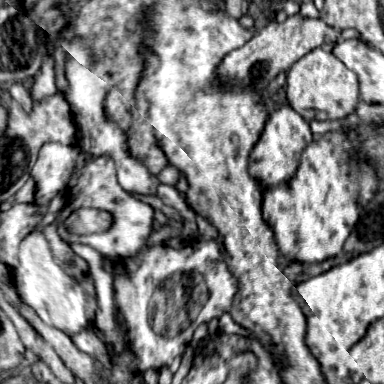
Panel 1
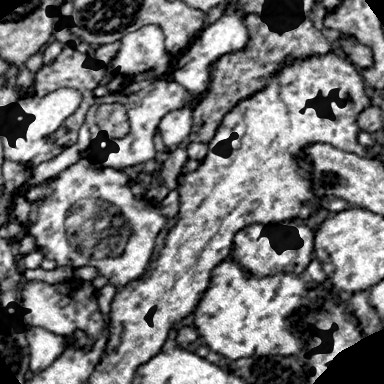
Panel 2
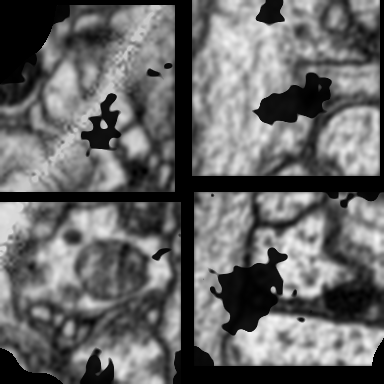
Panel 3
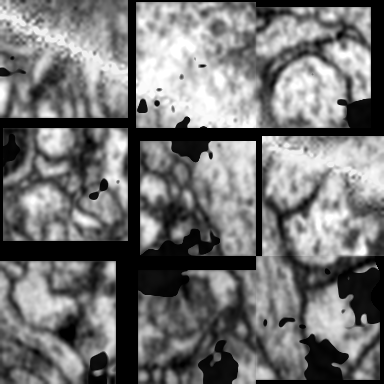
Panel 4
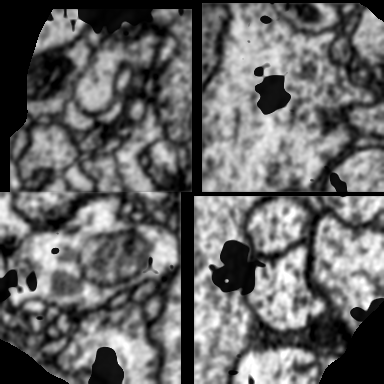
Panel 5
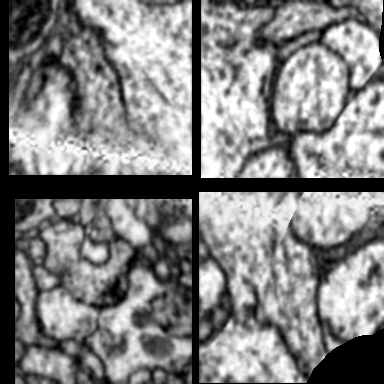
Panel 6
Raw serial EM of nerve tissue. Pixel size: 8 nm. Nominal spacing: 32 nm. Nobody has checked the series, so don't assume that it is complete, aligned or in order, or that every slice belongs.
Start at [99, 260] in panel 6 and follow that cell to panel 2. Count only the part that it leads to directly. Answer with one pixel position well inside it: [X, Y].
[145, 103]

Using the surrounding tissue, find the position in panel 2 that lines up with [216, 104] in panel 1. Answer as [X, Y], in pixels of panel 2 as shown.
[273, 168]

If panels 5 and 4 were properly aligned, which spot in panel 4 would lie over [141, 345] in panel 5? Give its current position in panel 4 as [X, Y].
[252, 357]

